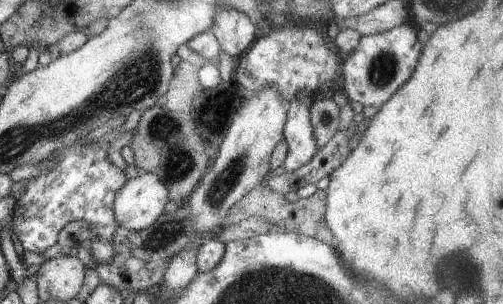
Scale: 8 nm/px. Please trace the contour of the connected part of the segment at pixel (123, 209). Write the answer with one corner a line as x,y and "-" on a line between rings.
139,171
115,192
112,201
115,221
129,231
141,231
161,215
168,200
162,181
154,173

